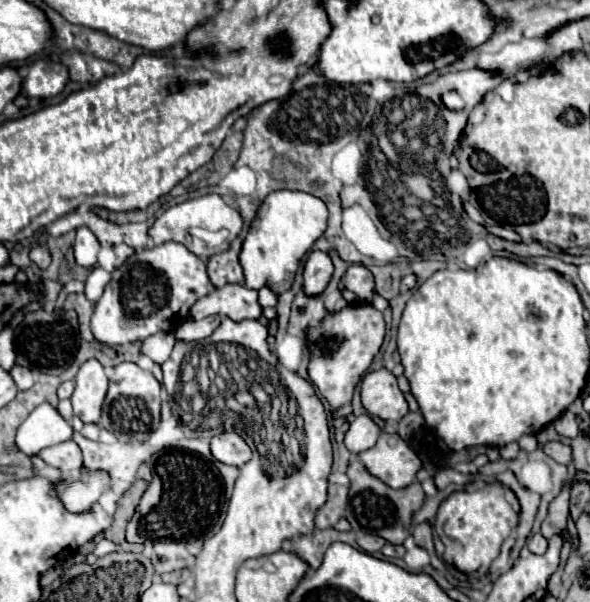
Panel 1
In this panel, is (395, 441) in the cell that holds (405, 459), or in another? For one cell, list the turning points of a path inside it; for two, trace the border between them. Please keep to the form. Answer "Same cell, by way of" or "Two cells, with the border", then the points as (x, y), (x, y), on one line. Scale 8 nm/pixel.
Same cell, by way of (407, 456)

